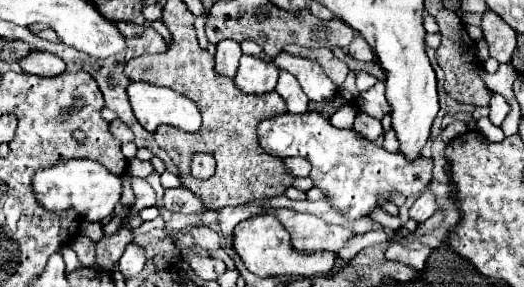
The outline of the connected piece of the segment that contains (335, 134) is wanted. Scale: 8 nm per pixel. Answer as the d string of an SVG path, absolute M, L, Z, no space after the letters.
M305 112L305 114L277 114L273 118L261 120L257 126L257 136L259 136L259 146L263 150L267 150L267 154L271 156L279 156L279 158L287 158L287 156L301 156L305 160L311 162L311 178L315 182L315 186L325 190L325 196L331 198L333 206L339 208L343 212L345 218L349 220L357 220L363 216L369 216L371 208L377 206L377 196L381 194L385 200L389 196L391 190L397 190L405 196L417 196L431 180L431 170L433 170L433 162L427 158L417 158L417 162L407 162L405 158L401 158L399 152L391 154L385 148L377 146L375 142L367 142L361 134L357 134L353 128L351 130L339 130L335 126L329 124L327 118L319 116L317 112Z

